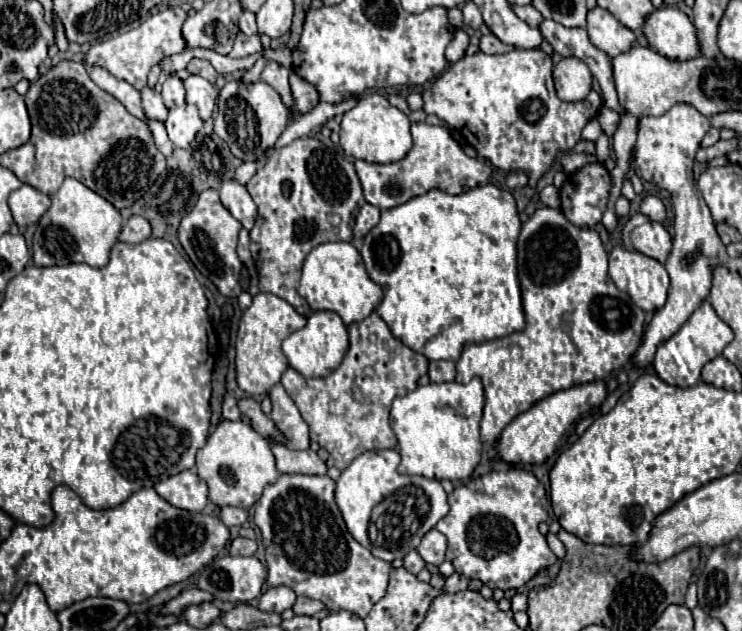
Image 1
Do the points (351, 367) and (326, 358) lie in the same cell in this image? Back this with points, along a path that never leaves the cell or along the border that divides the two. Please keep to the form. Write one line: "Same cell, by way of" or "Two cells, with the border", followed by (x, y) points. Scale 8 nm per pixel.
Two cells, with the border (289, 367), (305, 377), (328, 376), (330, 372), (338, 368), (348, 351), (347, 325)

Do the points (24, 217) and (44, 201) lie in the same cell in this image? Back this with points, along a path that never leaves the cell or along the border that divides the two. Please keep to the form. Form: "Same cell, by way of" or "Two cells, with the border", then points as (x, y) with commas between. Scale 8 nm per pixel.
Same cell, by way of (36, 198)

